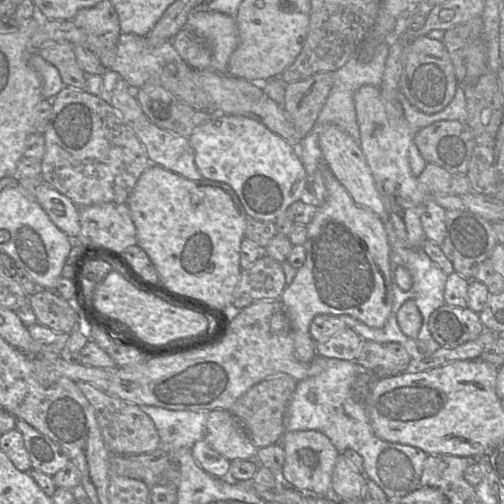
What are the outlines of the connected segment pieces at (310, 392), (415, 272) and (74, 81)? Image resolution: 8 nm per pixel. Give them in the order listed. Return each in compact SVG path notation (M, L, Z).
M316 356L311 361L309 376L298 381L293 396L285 411L285 432L315 430L324 434L342 454L351 449L363 459L365 476L378 485L389 500L398 500L421 487L421 475L428 456L424 451L409 445L391 443L378 438L370 425L365 403L357 403L352 398L351 387L356 377L366 370L355 361Z
M388 213L386 217L387 222L384 225L391 247L393 273L395 267L405 266L412 276L412 287L405 291L405 294L410 297L403 301L408 299L408 301L413 301L422 315L422 325L418 336L423 332L423 326L430 315L445 305L444 289L448 275L422 249L406 247L397 236Z
M49 43L37 51L44 60L58 69L65 86L86 91L85 73L77 61L73 45Z

